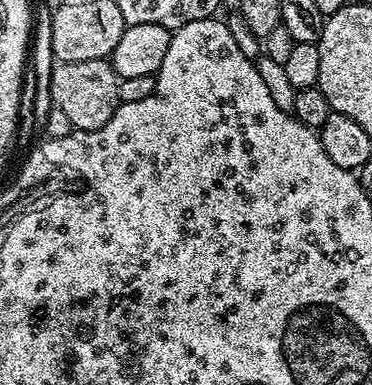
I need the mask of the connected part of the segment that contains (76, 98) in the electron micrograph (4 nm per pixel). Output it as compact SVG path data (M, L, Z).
M106 58L77 60L76 62L55 62L51 70L51 106L61 108L69 116L72 129L95 131L113 116L119 105L119 73L111 67Z

